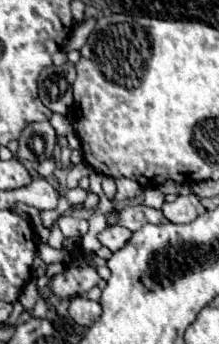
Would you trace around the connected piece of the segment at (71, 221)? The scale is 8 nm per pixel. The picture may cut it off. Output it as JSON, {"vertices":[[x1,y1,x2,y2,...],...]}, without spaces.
{"vertices":[[62,215,58,217,58,227,62,229,64,237,82,237,88,233,88,221,86,219,74,219,74,217,68,217,68,215]]}

